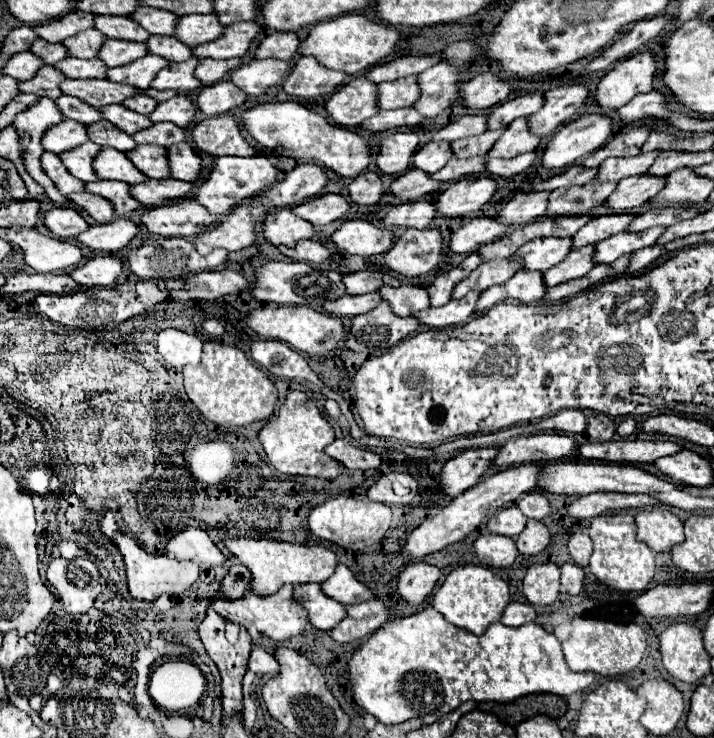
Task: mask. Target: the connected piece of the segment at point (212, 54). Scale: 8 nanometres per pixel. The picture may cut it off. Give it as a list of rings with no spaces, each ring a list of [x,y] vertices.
[[[254,20],[250,22],[236,22],[230,24],[224,34],[208,44],[200,44],[194,48],[196,58],[242,58],[248,54],[252,40],[258,36],[262,26]]]

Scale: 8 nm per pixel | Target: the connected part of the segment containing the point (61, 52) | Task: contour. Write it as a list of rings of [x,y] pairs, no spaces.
[[[40,38],[32,44],[32,52],[38,54],[46,64],[56,64],[68,56],[68,52],[64,50],[64,44],[48,44],[46,40],[40,40]]]

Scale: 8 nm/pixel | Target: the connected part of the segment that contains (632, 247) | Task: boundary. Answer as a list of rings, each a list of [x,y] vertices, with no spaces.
[[[650,228],[648,232],[620,232],[616,236],[610,236],[596,244],[594,260],[596,264],[612,264],[616,258],[636,252],[640,248],[646,248],[650,244],[656,244],[660,234],[664,234],[666,228]]]

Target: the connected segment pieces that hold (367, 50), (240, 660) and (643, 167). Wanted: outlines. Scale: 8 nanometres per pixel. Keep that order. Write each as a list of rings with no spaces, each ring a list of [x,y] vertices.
[[[344,14],[334,20],[318,22],[310,30],[304,44],[300,44],[300,54],[314,56],[326,68],[356,74],[356,72],[364,72],[364,70],[376,66],[380,60],[384,60],[388,54],[392,54],[398,40],[400,40],[400,32],[394,26],[376,22],[364,14]]]
[[[208,610],[206,618],[199,624],[198,633],[204,648],[208,650],[210,658],[214,660],[214,664],[220,670],[222,676],[222,704],[224,704],[224,716],[230,718],[232,714],[238,714],[242,710],[242,678],[246,674],[248,668],[248,658],[250,658],[250,650],[252,650],[252,638],[250,634],[240,628],[238,640],[236,642],[228,642],[225,637],[226,620],[217,614],[214,610]]]
[[[646,152],[646,154],[632,156],[632,158],[608,158],[600,164],[600,172],[598,172],[596,180],[598,182],[608,182],[608,180],[620,182],[622,178],[642,174],[654,164],[658,154],[660,152]]]

